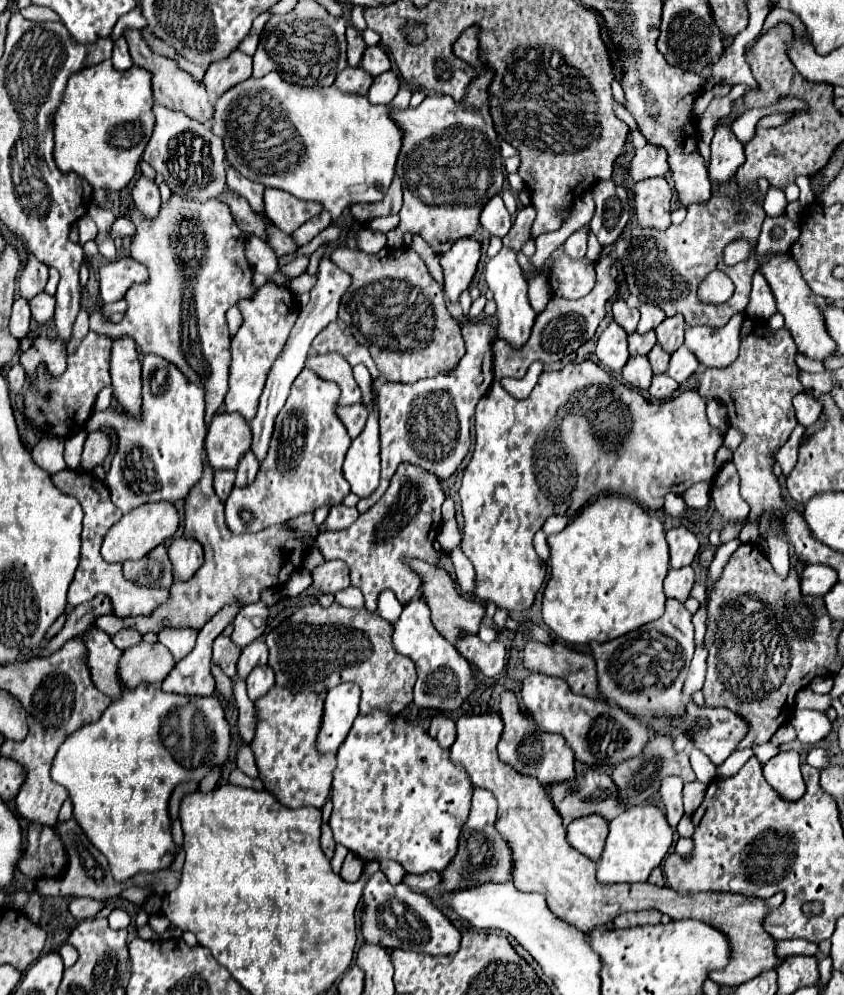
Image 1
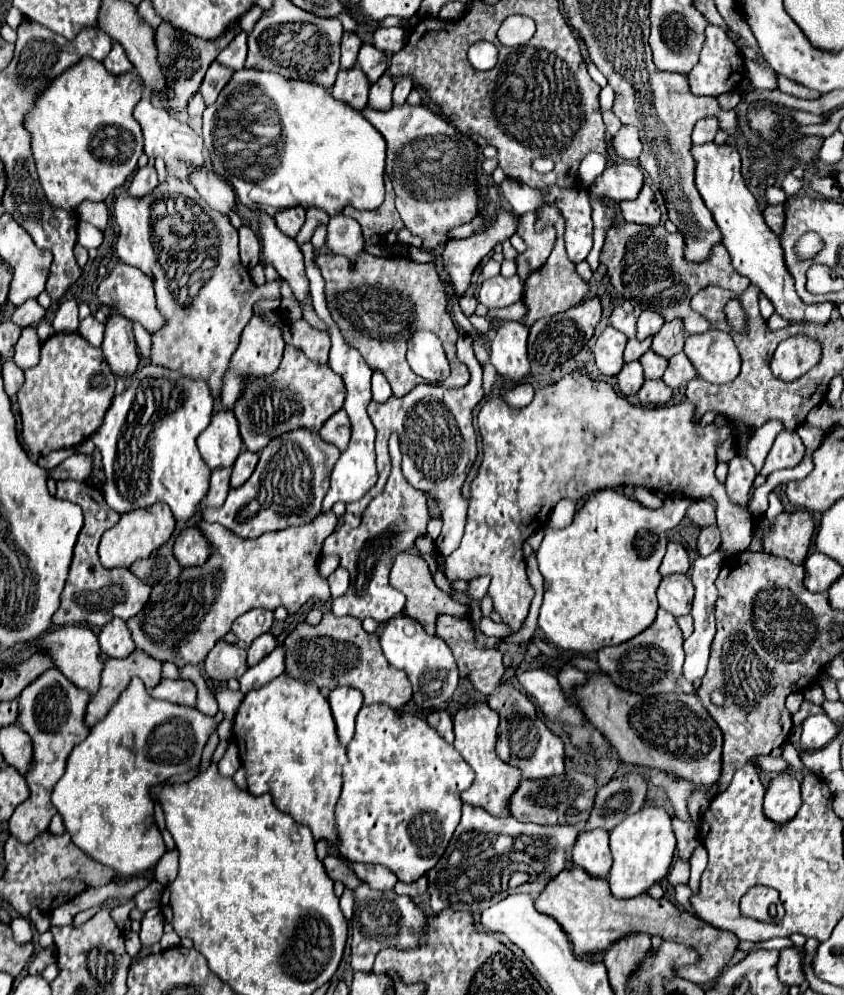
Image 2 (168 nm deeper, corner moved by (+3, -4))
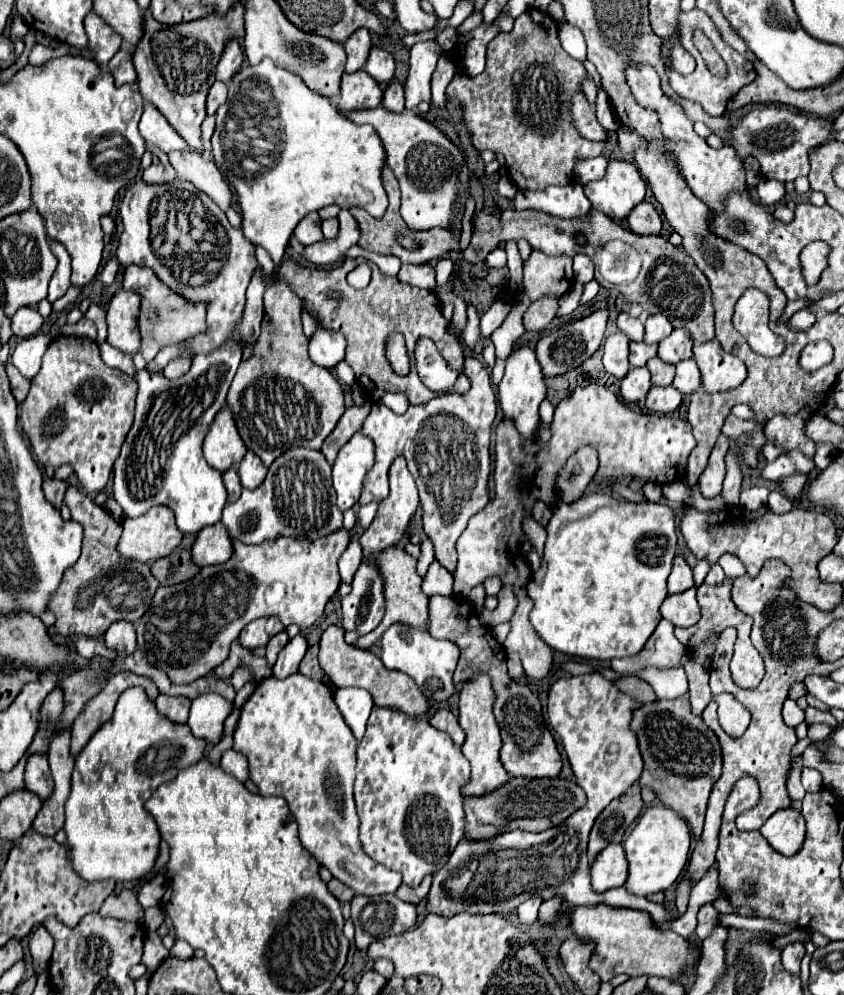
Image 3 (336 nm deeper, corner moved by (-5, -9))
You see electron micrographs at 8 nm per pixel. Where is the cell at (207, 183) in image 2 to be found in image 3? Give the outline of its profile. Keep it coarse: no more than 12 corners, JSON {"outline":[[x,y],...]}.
{"outline":[[194,150],[168,154],[178,178],[222,210],[232,192],[218,166]]}

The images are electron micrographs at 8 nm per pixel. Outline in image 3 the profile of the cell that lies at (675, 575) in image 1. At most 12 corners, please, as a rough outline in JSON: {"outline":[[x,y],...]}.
{"outline":[[696,588],[668,596],[662,618],[690,628],[700,620]]}

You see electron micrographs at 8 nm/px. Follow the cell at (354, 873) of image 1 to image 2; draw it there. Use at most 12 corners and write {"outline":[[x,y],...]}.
{"outline":[[344,889],[340,907],[346,919],[352,917],[354,889]]}

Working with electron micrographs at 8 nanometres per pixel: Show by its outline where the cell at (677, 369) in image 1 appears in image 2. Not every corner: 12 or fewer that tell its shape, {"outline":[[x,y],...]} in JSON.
{"outline":[[676,353],[664,373],[672,389],[696,377],[684,353]]}

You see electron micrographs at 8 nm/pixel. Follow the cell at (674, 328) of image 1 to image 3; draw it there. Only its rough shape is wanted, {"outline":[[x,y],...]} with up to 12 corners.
{"outline":[[674,330],[658,344],[658,358],[678,364],[692,358],[692,336]]}

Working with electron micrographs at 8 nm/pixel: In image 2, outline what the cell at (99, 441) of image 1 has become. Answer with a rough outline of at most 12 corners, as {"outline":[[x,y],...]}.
{"outline":[[76,453],[52,469],[50,477],[86,481],[92,455]]}

